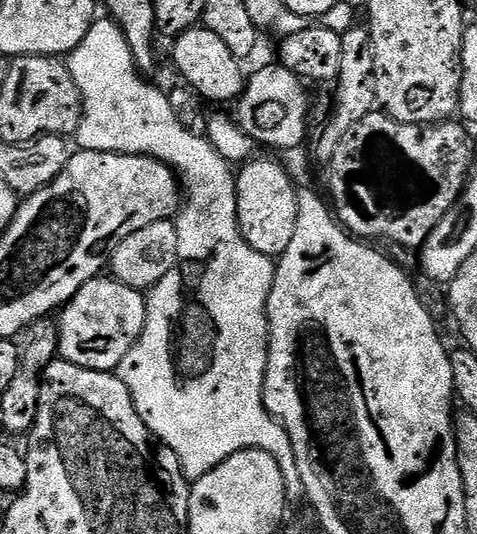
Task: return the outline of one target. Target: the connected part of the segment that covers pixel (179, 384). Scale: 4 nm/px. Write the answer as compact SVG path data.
M97 18L93 22L92 28L86 33L86 37L82 37L80 44L67 56L66 62L70 73L74 77L74 85L78 85L80 100L84 103L84 116L80 118L80 130L78 132L79 146L85 151L105 151L106 153L116 151L120 155L147 155L150 159L159 159L160 162L169 164L172 170L178 173L183 186L186 188L186 202L174 219L178 229L178 257L180 262L176 264L173 271L166 273L166 277L162 277L162 281L158 281L156 286L147 292L148 320L142 329L140 340L130 349L130 353L126 353L126 357L122 357L118 368L119 377L126 385L126 389L130 389L130 397L134 401L142 421L146 421L148 428L167 447L174 449L174 453L184 470L184 476L189 481L201 479L206 473L210 473L212 467L217 467L222 459L230 457L234 453L245 451L246 449L262 449L266 453L270 453L270 457L274 457L274 461L278 461L278 467L282 469L289 504L296 505L296 503L300 502L303 504L306 496L302 485L302 473L298 473L298 461L294 457L294 445L290 445L290 433L286 433L284 426L270 414L264 404L264 378L266 377L266 365L268 364L268 298L270 297L272 282L276 276L276 263L269 256L258 253L258 249L251 247L246 241L246 237L242 237L238 217L236 216L238 205L236 204L236 175L234 174L233 164L227 163L216 152L214 145L208 143L203 134L195 135L197 132L193 128L182 125L178 115L171 108L168 96L164 91L160 92L154 84L143 83L139 79L142 72L136 66L132 50L128 47L128 42L122 33L122 29L112 22L111 18Z

